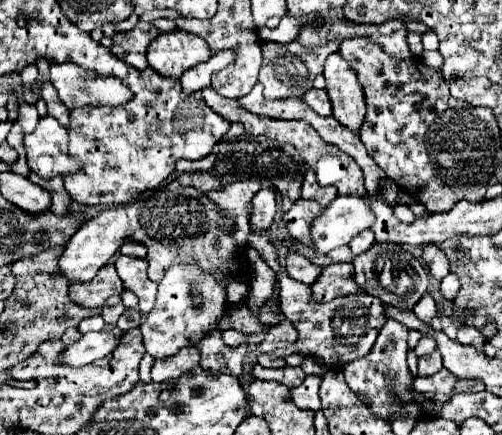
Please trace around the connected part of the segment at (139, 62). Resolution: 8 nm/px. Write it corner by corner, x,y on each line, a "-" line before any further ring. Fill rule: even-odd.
138,23
132,31
112,37
114,41
112,53
136,69
146,69
148,41
156,39
158,35
160,35
160,29
156,29
154,23

